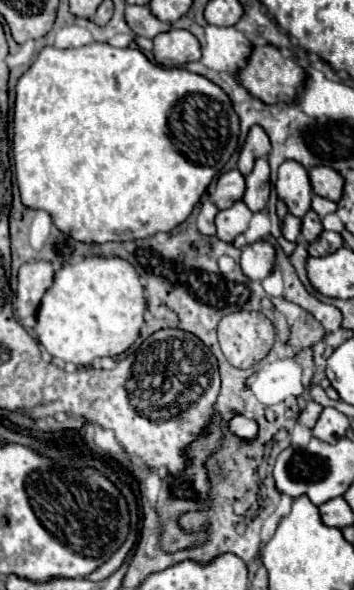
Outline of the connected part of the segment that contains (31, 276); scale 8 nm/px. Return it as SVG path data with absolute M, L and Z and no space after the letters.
M32 261L20 267L16 291L16 309L20 319L36 315L44 293L54 283L54 275L56 271L48 261Z

